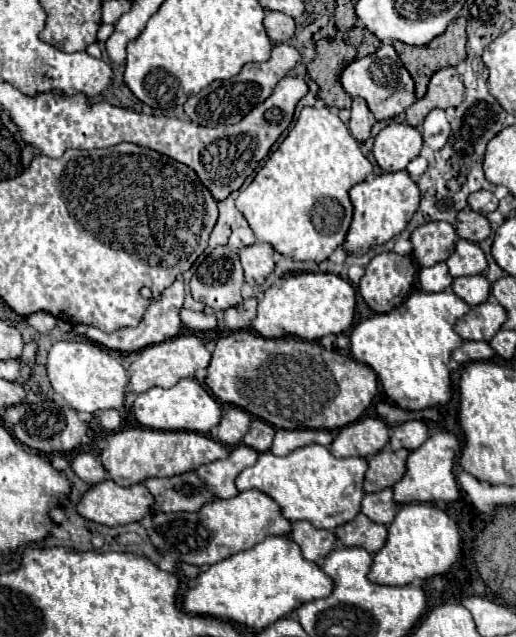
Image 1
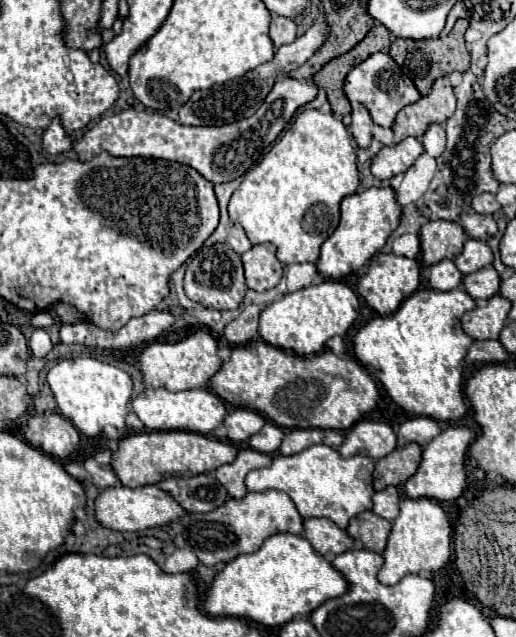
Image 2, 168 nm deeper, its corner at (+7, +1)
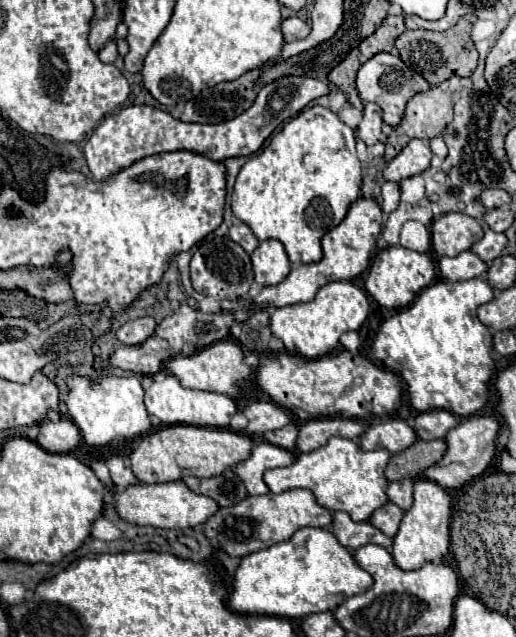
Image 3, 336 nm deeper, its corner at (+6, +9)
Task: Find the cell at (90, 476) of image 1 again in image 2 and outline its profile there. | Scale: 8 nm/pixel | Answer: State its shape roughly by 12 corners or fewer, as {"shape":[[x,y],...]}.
{"shape":[[88,457],[82,467],[98,489],[118,483],[110,465],[98,465]]}

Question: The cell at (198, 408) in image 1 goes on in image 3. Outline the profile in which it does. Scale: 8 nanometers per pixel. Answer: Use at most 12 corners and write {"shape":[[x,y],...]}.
{"shape":[[153,379],[145,407],[165,425],[229,427],[231,397]]}

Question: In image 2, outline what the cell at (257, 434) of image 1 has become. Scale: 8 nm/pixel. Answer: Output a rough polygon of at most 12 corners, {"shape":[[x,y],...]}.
{"shape":[[268,421],[248,445],[270,455],[280,447],[282,431]]}

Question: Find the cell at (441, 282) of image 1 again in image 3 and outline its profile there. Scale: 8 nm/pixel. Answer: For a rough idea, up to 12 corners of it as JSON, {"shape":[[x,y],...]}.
{"shape":[[473,251],[441,257],[439,271],[449,281],[485,277],[487,263]]}

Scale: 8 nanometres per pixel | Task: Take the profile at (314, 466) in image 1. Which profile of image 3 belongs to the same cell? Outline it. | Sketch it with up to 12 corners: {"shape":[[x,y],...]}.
{"shape":[[331,437],[265,471],[273,493],[309,489],[367,521],[383,495],[387,449]]}

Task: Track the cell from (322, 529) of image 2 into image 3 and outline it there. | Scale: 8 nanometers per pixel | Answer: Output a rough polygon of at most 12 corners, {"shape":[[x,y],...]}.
{"shape":[[333,515],[339,543],[355,551],[367,543],[393,547],[393,539],[369,521]]}

